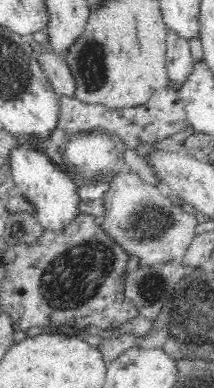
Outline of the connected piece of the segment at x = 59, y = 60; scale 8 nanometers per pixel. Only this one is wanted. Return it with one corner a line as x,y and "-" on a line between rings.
54,50
39,53
35,54
35,58
56,94
74,95
76,84
64,54

